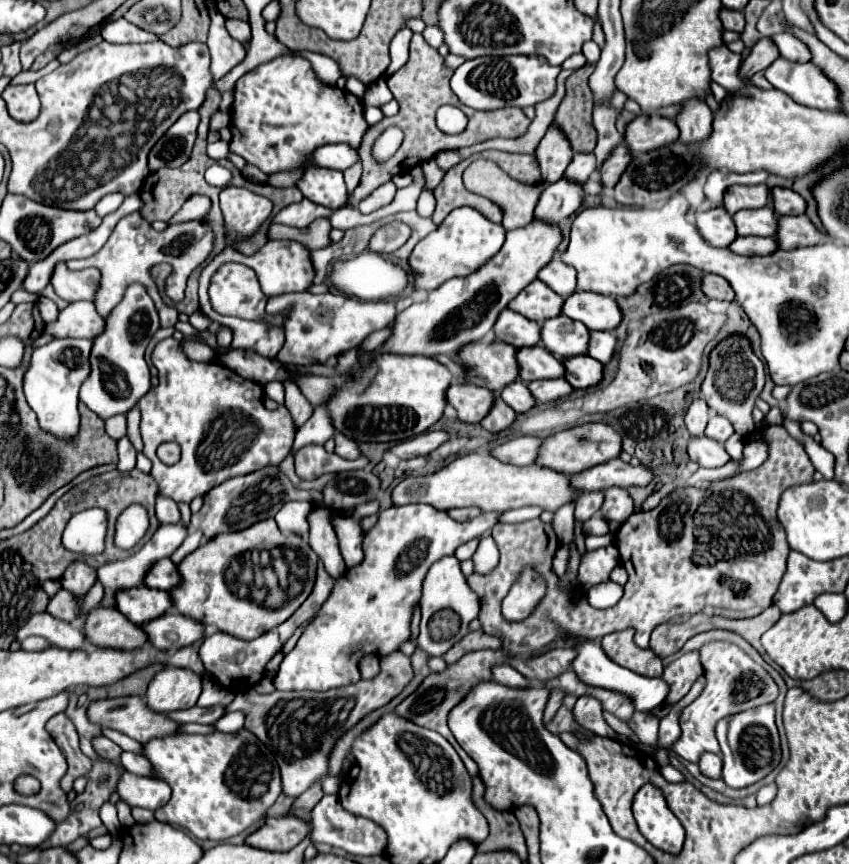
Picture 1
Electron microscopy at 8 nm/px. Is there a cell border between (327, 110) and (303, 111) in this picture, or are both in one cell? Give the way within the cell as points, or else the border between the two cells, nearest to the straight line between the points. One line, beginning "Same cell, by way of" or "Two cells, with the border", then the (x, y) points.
Same cell, by way of (315, 109)

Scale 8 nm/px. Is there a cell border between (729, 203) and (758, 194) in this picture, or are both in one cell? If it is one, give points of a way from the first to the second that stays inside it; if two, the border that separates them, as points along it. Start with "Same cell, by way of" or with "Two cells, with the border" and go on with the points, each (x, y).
Same cell, by way of (746, 204)

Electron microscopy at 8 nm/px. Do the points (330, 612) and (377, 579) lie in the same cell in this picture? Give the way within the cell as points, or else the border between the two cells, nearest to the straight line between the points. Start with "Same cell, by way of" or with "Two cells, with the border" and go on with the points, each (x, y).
Same cell, by way of (358, 608)

